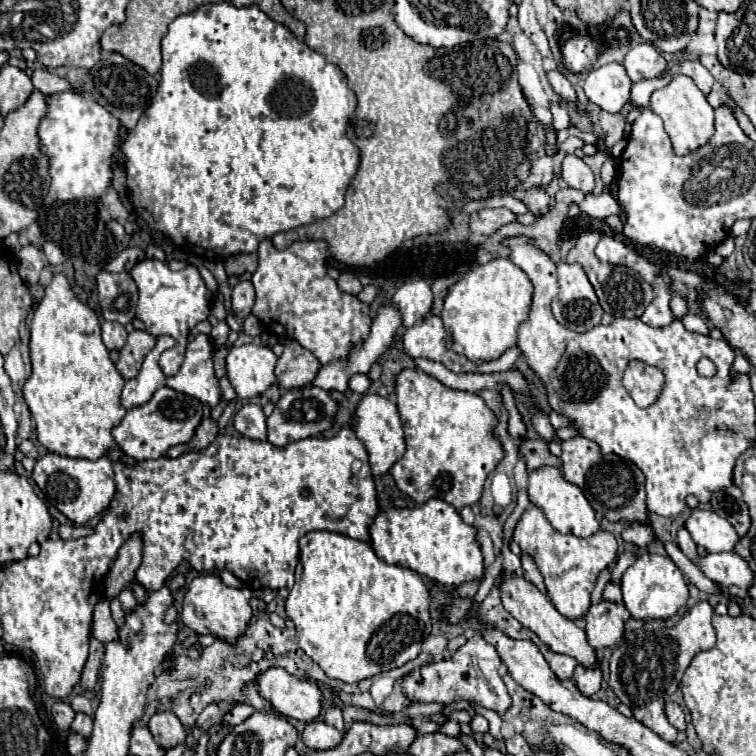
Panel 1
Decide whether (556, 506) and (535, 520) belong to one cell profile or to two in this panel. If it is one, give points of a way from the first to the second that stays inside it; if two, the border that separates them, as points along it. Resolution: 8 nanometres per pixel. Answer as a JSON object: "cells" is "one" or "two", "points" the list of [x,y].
{"cells":"two","points":[[531,505],[537,506],[544,513],[548,522],[562,534],[574,534],[574,536],[587,538],[601,530]]}

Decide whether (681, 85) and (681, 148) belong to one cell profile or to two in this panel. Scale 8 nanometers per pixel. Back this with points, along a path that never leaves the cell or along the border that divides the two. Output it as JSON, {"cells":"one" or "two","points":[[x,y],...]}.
{"cells":"one","points":[[682,117]]}

